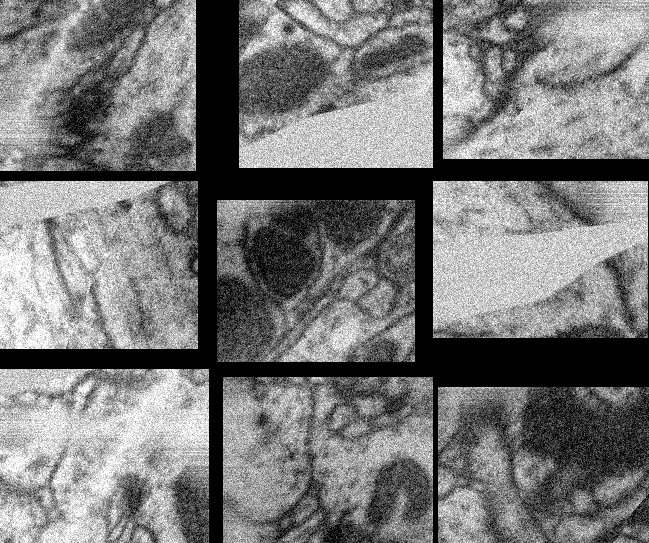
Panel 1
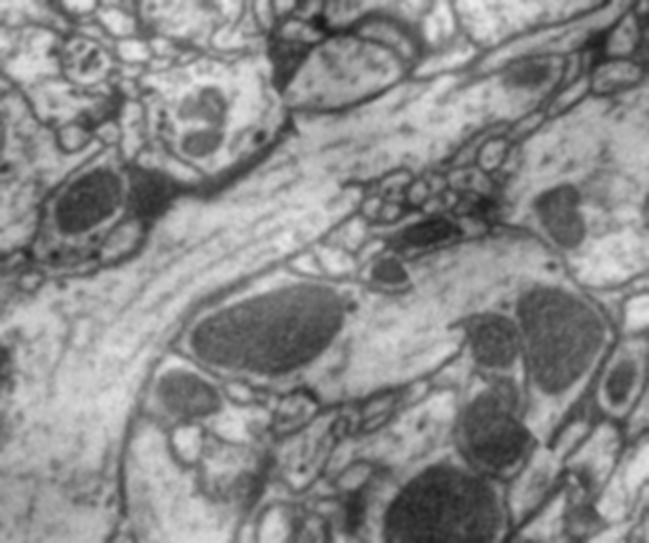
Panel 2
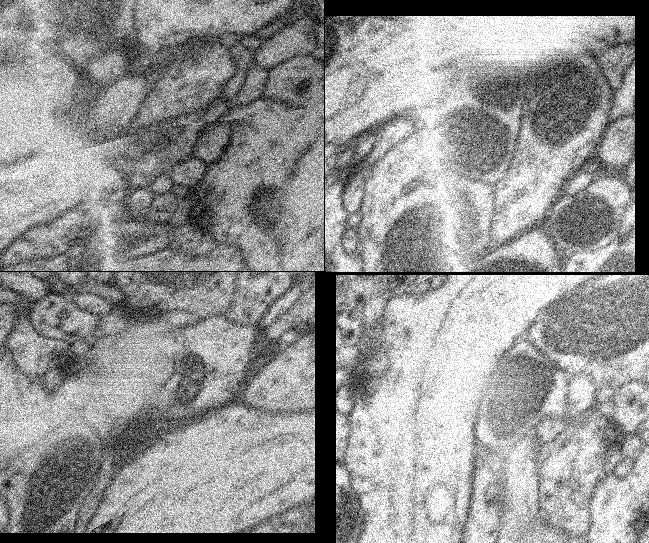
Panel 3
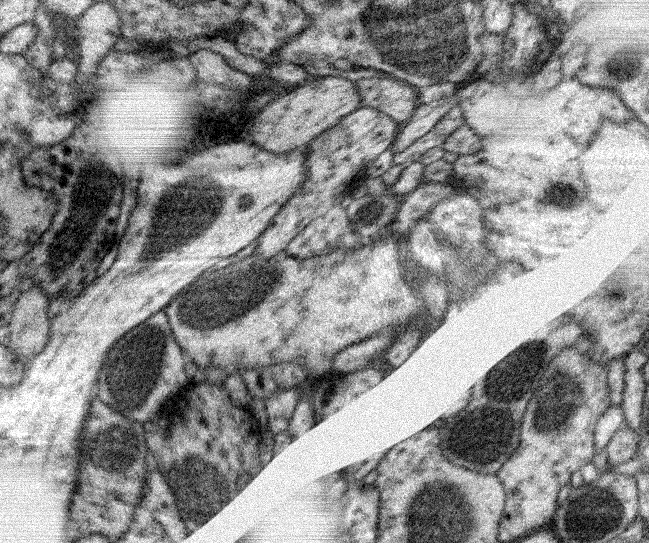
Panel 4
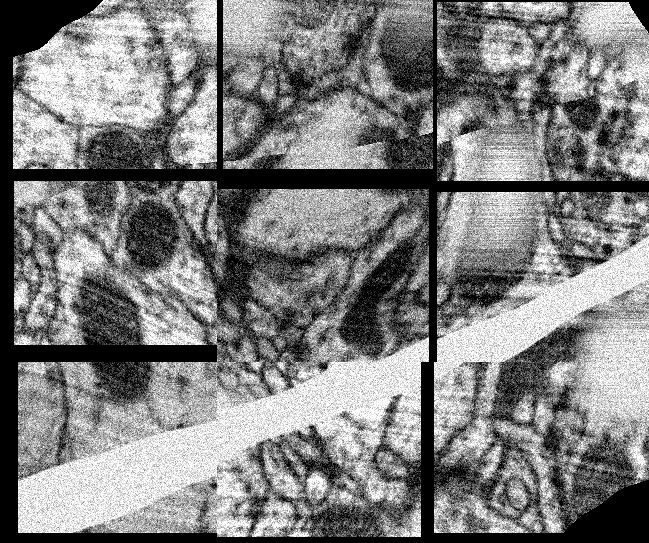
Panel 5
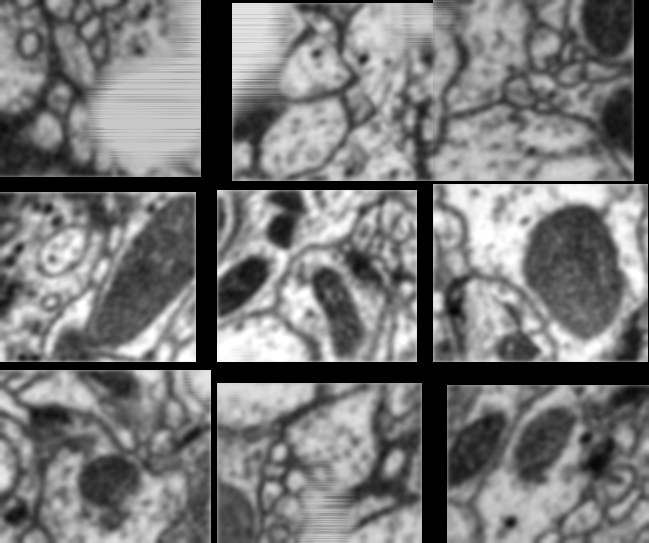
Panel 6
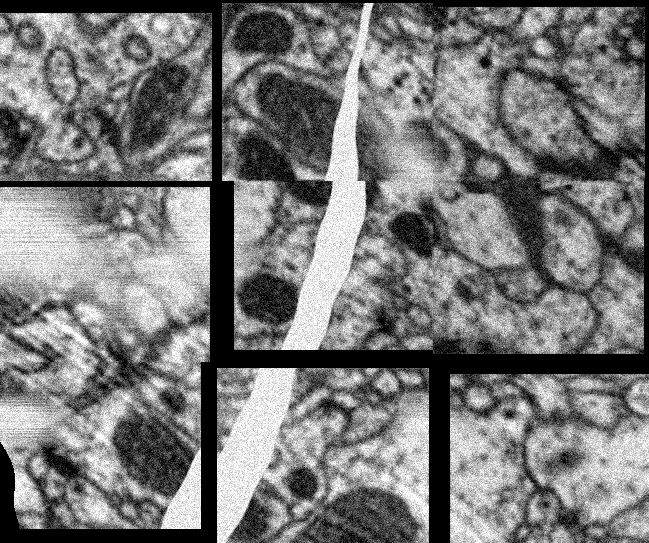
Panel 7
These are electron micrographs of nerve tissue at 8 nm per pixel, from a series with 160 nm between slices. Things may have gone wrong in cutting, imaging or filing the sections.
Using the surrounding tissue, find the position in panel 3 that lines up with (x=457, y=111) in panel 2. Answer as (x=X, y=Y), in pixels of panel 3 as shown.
(x=130, y=121)

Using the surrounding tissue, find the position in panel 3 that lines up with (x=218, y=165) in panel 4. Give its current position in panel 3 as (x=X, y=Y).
(x=193, y=433)

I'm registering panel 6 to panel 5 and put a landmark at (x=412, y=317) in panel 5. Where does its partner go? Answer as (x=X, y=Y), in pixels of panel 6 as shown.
(x=260, y=204)

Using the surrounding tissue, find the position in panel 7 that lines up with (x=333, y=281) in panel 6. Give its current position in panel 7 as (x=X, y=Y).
(x=367, y=292)

